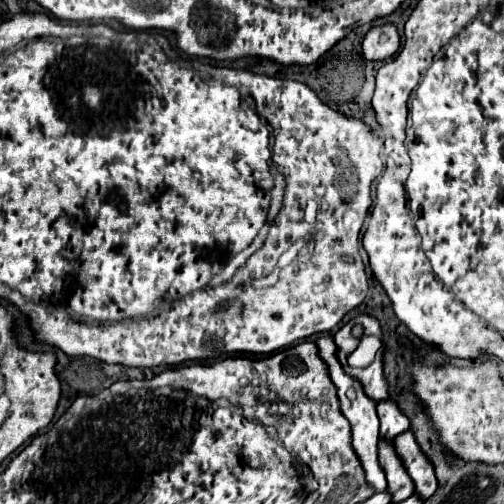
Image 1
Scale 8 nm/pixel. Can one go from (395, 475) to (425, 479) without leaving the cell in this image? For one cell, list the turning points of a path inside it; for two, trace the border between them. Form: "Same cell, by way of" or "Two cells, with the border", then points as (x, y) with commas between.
Two cells, with the border (392, 443), (393, 450), (400, 458), (401, 464), (404, 465), (405, 472), (412, 478), (415, 492)

